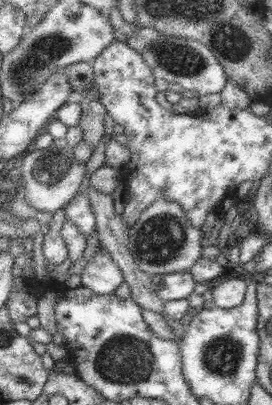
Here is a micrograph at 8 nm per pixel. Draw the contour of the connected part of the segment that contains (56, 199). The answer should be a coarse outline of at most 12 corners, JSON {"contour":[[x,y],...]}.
{"contour":[[38,152],[19,168],[26,202],[52,214],[77,194],[86,166],[73,158],[64,176],[42,184],[32,176]]}

